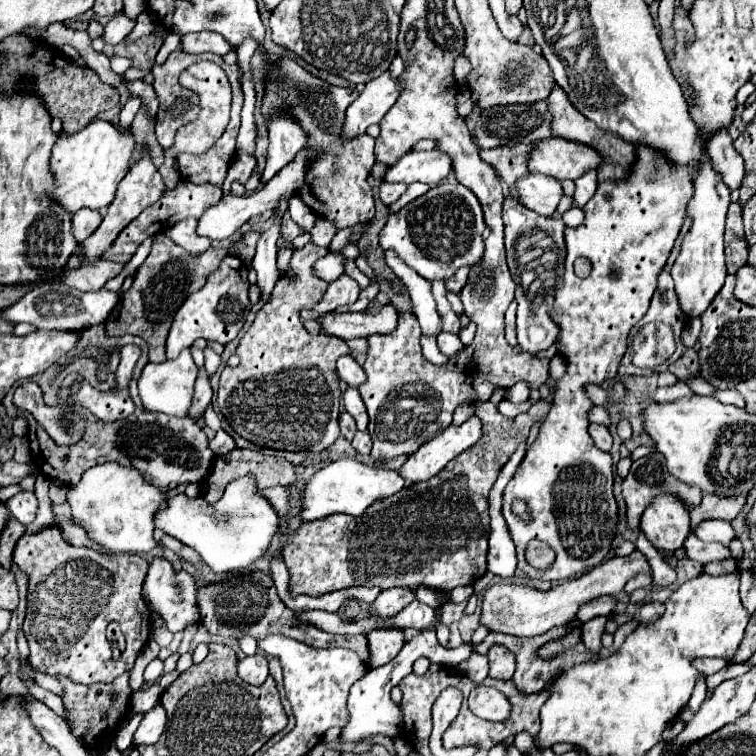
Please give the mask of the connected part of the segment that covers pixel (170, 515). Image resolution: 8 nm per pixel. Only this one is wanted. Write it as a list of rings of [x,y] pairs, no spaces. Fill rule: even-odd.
[[[244,475],[228,483],[222,499],[212,505],[202,497],[192,499],[186,493],[168,497],[164,511],[156,513],[154,527],[198,551],[214,573],[236,573],[248,569],[268,551],[278,529],[278,515],[270,501],[260,495],[256,477]]]

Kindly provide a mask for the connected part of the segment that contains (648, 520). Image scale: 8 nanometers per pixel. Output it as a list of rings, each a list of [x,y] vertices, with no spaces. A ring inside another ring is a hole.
[[[662,491],[642,513],[640,527],[654,547],[676,551],[690,533],[688,507],[684,507],[678,495]]]

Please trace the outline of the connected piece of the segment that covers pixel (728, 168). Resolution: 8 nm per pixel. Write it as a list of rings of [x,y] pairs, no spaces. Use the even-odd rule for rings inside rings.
[[[720,129],[714,135],[710,135],[706,147],[708,147],[708,155],[712,159],[712,165],[722,175],[724,183],[730,189],[738,189],[740,181],[744,177],[744,159],[734,149],[732,137],[728,135],[728,131]]]

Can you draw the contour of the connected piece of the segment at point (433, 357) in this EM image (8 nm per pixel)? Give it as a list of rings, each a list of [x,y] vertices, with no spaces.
[[[422,335],[422,353],[428,361],[432,361],[434,365],[444,365],[448,363],[448,355],[444,355],[438,345],[436,345],[436,339],[434,337],[424,337]]]

